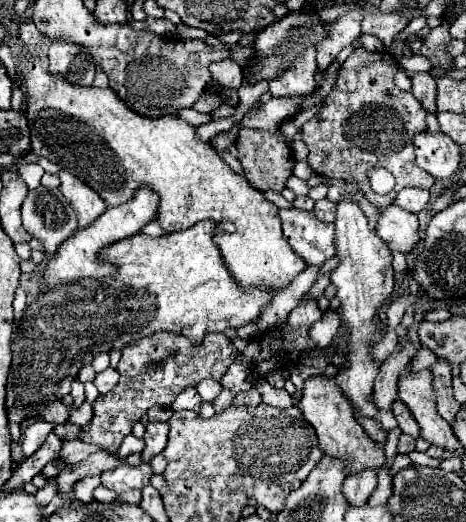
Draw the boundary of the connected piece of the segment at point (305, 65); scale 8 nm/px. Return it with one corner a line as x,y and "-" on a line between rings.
308,48
292,68
284,68
276,80
270,82
270,94
272,96
296,96
296,94
308,94
316,86
314,82
316,74
316,48

